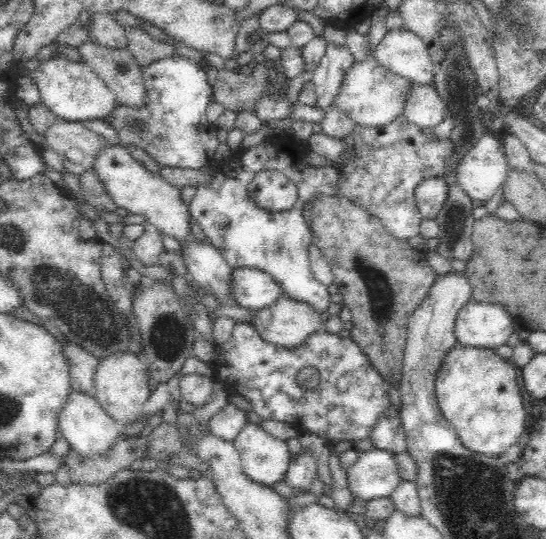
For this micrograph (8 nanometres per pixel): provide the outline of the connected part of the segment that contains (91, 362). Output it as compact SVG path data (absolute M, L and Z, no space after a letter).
M71 342L62 346L64 346L64 354L71 368L70 388L72 392L85 392L87 396L95 397L95 376L100 360Z

